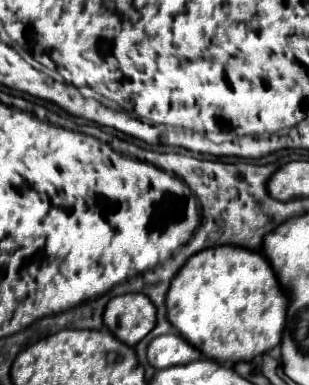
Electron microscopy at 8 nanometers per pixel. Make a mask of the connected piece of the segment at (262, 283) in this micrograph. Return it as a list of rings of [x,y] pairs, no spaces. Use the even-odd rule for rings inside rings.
[[[214,246],[212,250],[202,250],[188,258],[180,268],[180,274],[172,278],[170,290],[166,294],[166,318],[178,330],[182,338],[188,338],[196,350],[220,360],[220,362],[248,362],[256,356],[272,350],[280,344],[282,328],[286,322],[288,296],[284,294],[272,266],[264,254],[254,250],[244,250],[240,246]]]

